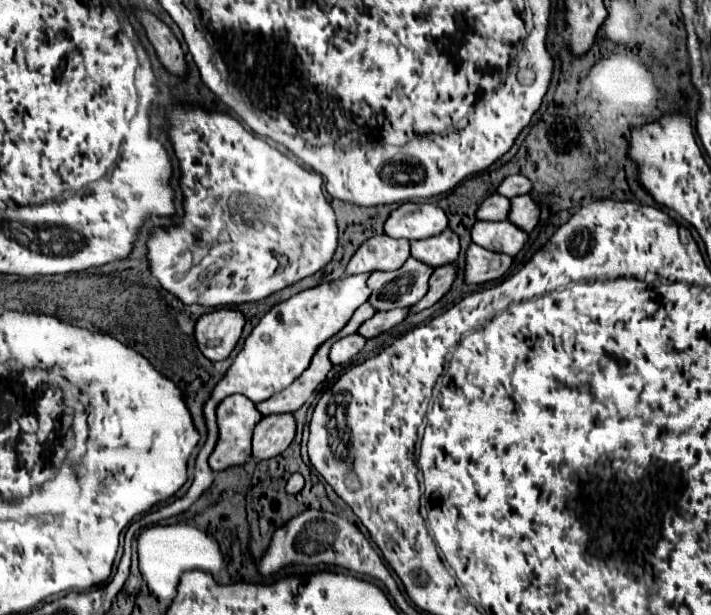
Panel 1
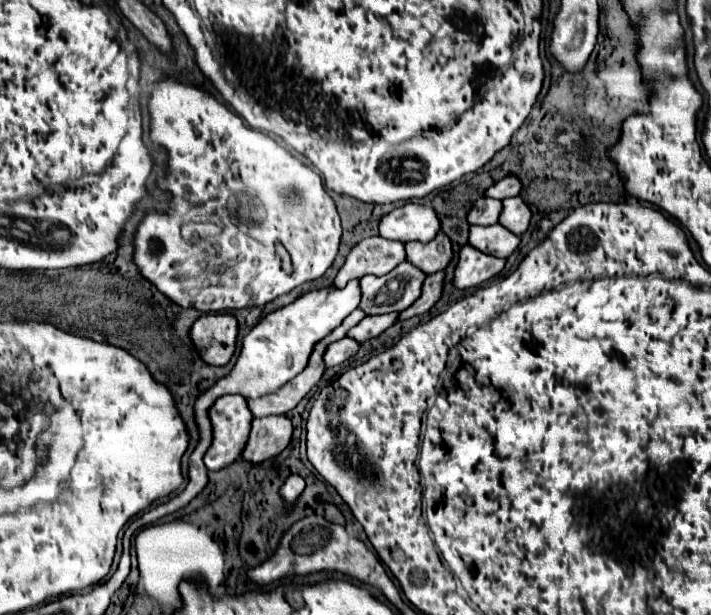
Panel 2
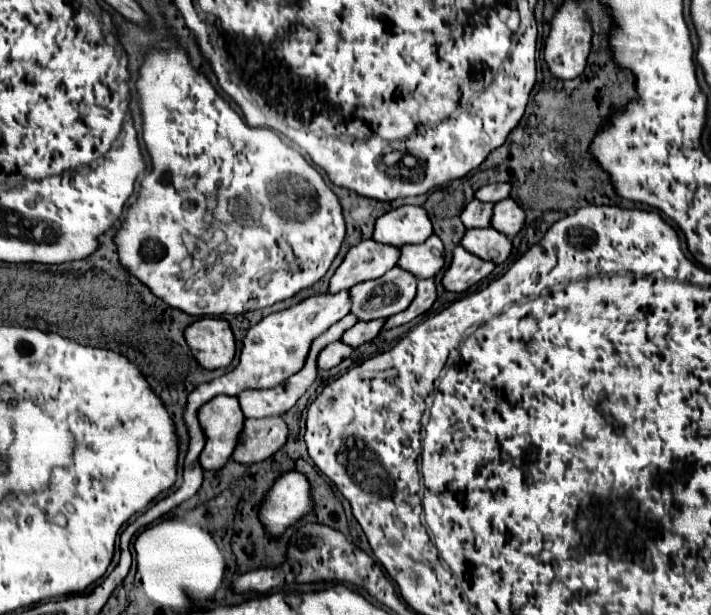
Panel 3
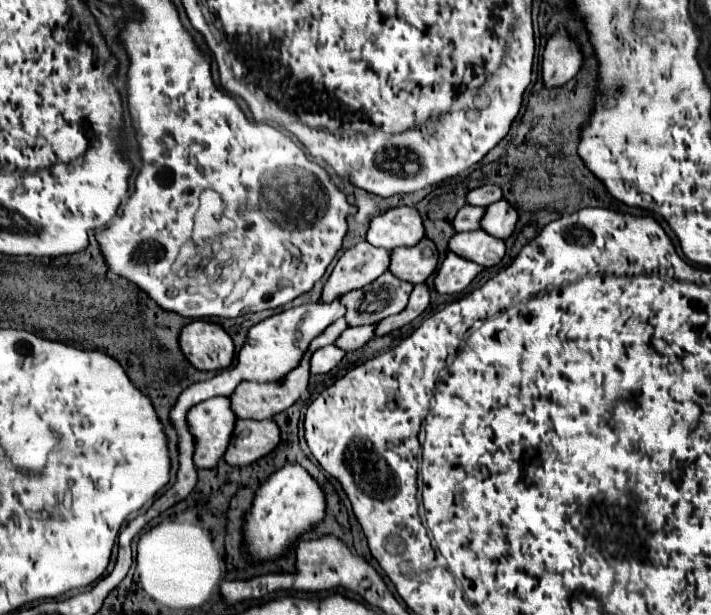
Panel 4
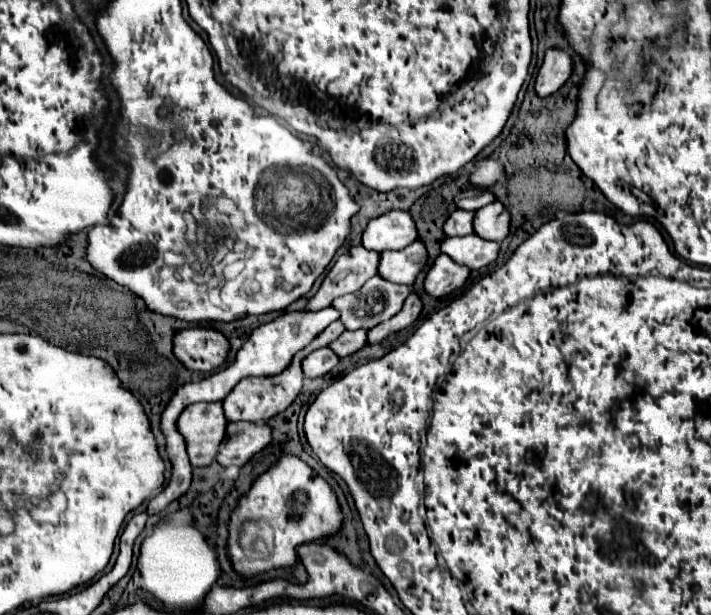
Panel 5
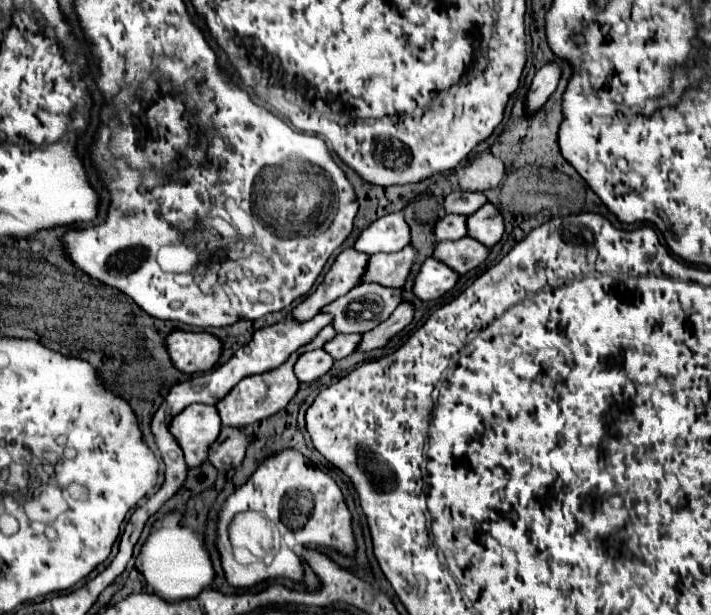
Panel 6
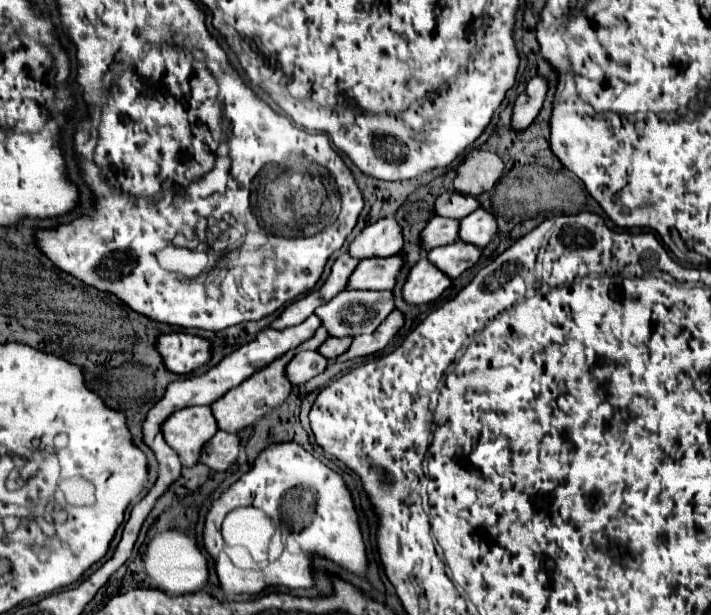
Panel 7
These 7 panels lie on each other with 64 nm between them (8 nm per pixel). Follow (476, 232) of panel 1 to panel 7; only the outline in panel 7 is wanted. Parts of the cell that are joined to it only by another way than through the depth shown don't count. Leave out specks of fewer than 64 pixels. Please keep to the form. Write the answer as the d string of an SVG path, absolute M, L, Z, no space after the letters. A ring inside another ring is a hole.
M454 242L448 246L440 246L434 248L432 252L428 252L428 260L440 268L446 276L450 276L452 280L458 278L464 270L472 268L476 264L476 260L480 258L480 250L472 244L464 244L464 242Z

